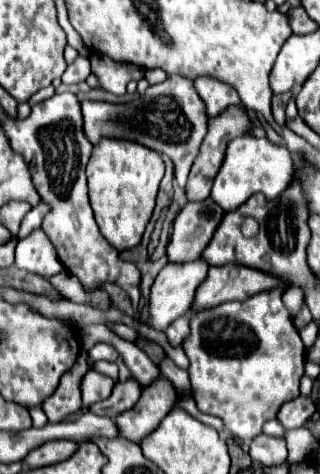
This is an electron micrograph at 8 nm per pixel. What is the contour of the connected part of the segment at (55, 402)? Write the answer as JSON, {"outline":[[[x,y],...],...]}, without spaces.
{"outline":[[[80,353],[76,367],[72,367],[62,379],[56,391],[44,401],[42,409],[50,423],[64,421],[70,413],[76,413],[82,409],[82,397],[80,397],[80,379],[88,371],[86,353]]]}

